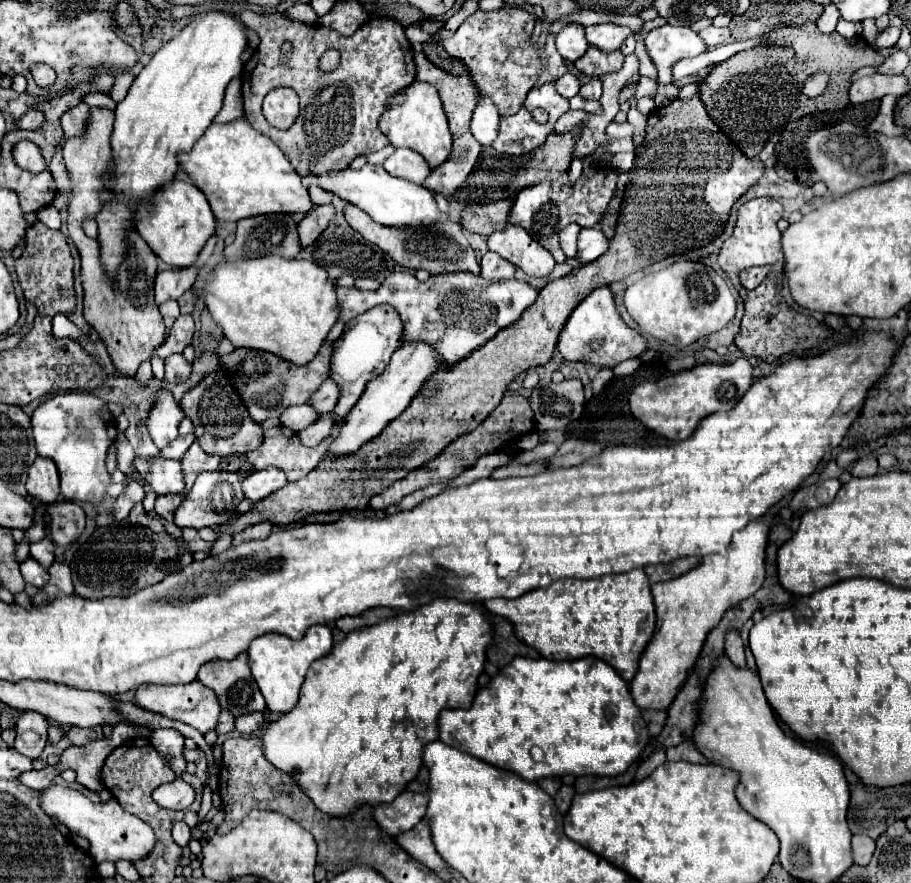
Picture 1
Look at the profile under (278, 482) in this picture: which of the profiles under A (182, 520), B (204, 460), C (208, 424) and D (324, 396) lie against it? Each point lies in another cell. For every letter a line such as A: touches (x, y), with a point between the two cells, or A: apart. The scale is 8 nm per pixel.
A: touches (242, 488)
B: apart
C: apart
D: apart

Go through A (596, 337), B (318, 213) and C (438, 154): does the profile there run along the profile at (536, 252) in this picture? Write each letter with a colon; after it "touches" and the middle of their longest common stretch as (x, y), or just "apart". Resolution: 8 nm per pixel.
A: apart
B: apart
C: apart

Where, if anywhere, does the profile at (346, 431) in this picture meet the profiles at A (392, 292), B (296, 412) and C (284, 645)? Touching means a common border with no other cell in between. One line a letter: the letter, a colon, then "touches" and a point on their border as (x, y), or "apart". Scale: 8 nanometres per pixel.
A: touches (431, 344)
B: apart
C: apart

